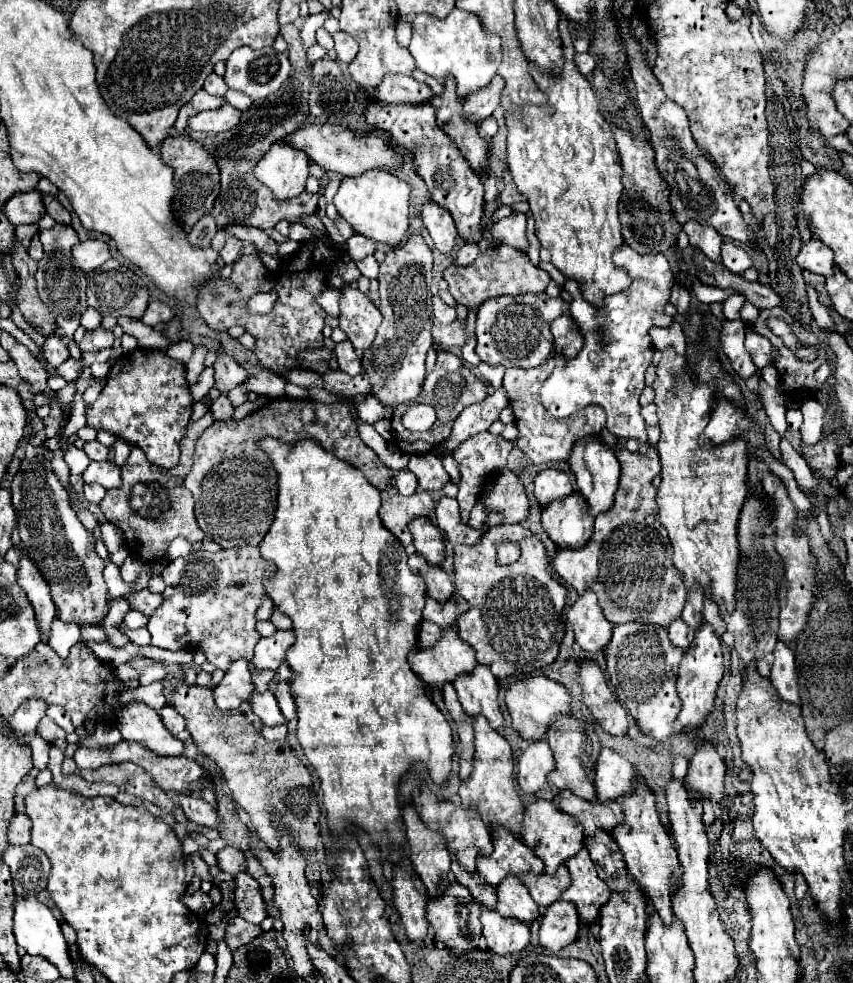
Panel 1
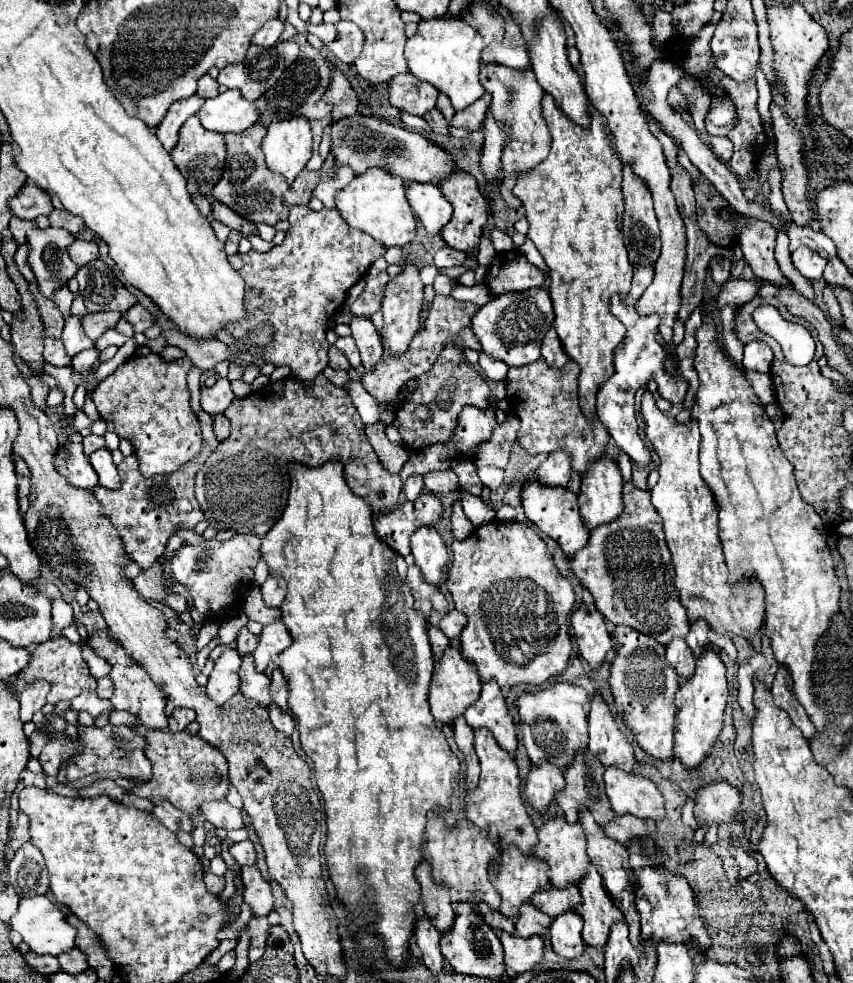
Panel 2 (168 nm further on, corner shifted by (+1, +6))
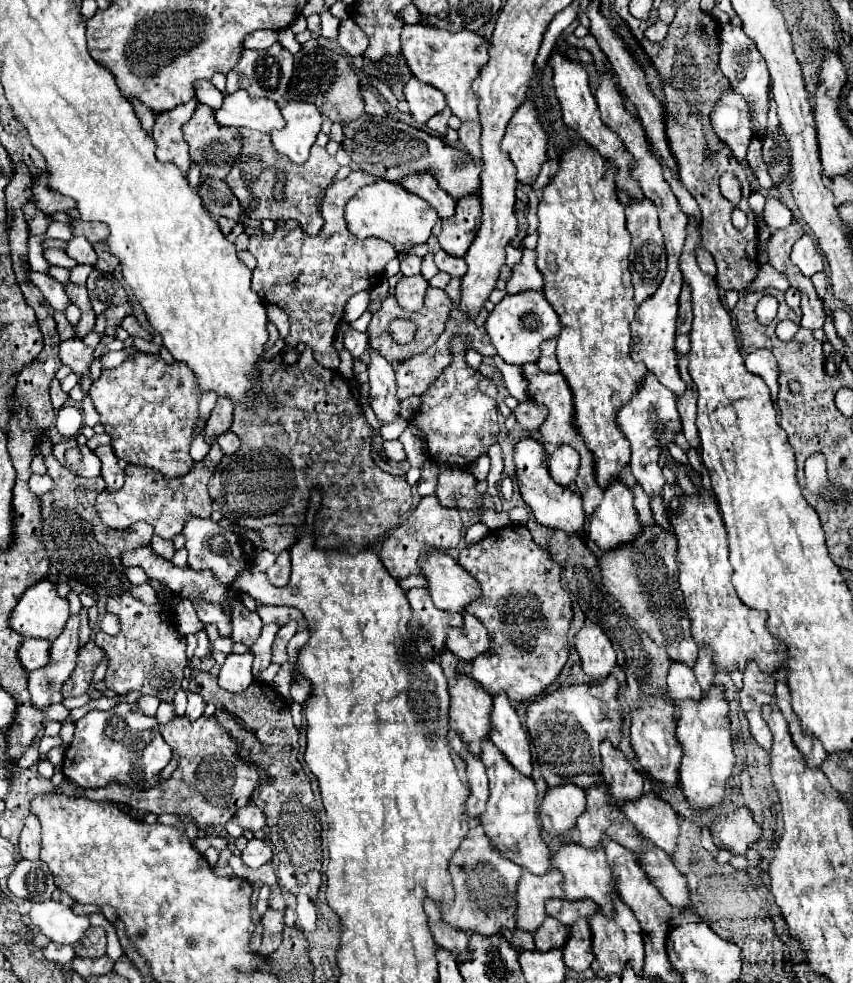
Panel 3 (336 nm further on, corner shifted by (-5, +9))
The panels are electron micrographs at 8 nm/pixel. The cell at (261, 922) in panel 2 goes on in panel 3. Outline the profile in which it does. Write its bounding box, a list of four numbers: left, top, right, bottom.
[258,909,284,957]

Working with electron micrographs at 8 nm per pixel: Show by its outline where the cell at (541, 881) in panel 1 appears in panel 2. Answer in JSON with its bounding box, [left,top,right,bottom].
[532,886,582,918]

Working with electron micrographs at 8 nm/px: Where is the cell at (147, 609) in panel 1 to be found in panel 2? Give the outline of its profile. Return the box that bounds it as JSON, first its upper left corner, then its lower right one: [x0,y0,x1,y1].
[164,592,188,614]

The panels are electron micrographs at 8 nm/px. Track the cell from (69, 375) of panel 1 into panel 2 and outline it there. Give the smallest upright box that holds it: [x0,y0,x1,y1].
[62,316,94,356]

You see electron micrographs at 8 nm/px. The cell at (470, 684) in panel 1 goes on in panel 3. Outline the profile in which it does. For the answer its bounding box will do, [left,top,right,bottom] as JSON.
[490,693,532,775]

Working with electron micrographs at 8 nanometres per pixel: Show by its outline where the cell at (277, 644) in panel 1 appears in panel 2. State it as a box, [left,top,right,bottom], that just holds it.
[254,620,290,672]

